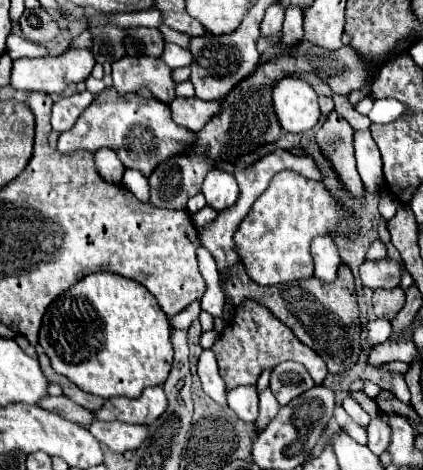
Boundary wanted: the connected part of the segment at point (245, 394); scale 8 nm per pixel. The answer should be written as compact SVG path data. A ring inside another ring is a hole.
M242 386L228 392L228 406L244 422L254 422L258 418L258 392L254 386Z

